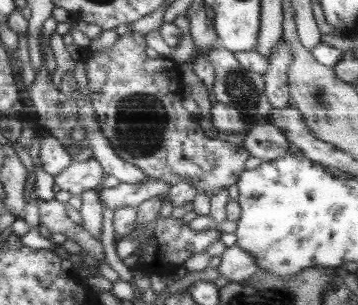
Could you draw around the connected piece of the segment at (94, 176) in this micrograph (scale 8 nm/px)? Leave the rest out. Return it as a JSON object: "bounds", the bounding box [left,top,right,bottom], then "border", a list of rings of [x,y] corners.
{"bounds":[54,154,105,196],"border":[[[86,154],[72,160],[65,170],[54,177],[57,191],[69,192],[72,196],[81,196],[85,191],[95,189],[105,173],[101,164]]]}

